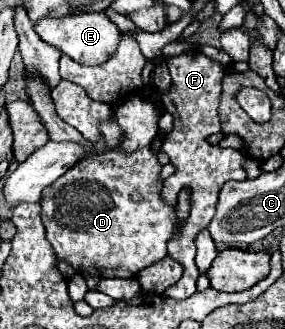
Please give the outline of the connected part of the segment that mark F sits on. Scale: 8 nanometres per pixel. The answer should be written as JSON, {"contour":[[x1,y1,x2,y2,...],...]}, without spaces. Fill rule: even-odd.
{"contour":[[185,52,181,56,169,58,167,60,173,84,169,94,163,98,163,106,169,114,173,114,173,130,165,136,161,152,165,152,175,166,175,172,165,180,163,188,163,200,169,204,175,212,177,218,177,194,181,190,189,190,189,216,185,220,175,220,175,230,173,236,167,242,167,254,177,260,185,270,183,276,169,286,163,294,167,298,189,298,195,292,195,282,199,278,199,268,195,264,195,236,201,228,205,228,213,212,217,208,217,194,221,186,229,180,247,180,247,170,245,170,245,154,239,150,221,150,219,146,207,144,207,136,215,134,221,130,219,116,217,116,217,106,219,106,219,96,221,96,221,80,223,80,223,68,219,62,209,60,201,52]]}

